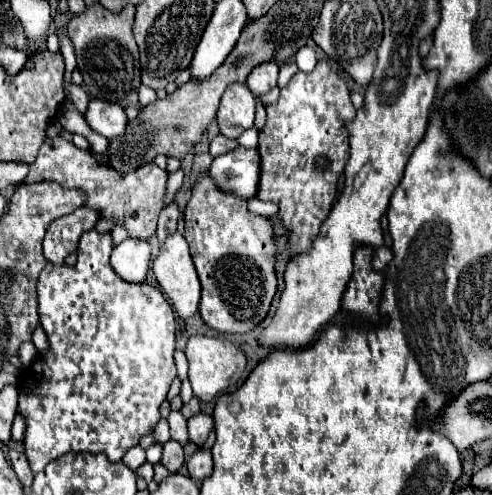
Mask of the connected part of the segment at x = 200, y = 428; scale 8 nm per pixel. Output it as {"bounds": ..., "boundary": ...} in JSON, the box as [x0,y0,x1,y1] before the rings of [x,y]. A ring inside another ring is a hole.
{"bounds":[187,414,213,446],"boundary":[[[197,414],[189,420],[187,424],[187,432],[189,432],[189,442],[201,446],[205,440],[207,440],[207,434],[213,426],[213,418],[211,416],[205,416],[205,414]]]}

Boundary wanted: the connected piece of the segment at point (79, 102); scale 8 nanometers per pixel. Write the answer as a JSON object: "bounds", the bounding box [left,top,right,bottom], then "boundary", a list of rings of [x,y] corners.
{"bounds":[63,82,89,114],"boundary":[[[69,82],[69,84],[65,84],[63,86],[63,92],[65,92],[65,96],[67,96],[67,100],[83,114],[85,110],[87,110],[87,102],[89,102],[89,96],[87,96],[87,92],[81,88],[81,86],[77,86],[77,84],[73,84],[73,82]]]}

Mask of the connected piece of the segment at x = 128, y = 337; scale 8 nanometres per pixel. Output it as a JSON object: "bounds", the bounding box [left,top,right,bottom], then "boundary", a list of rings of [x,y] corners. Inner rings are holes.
{"bounds":[19,230,175,472],"boundary":[[[91,230],[79,240],[77,264],[73,268],[49,262],[39,274],[39,318],[51,348],[47,356],[39,356],[39,360],[27,370],[29,382],[21,388],[19,398],[19,412],[27,420],[23,446],[33,472],[43,470],[47,462],[67,452],[103,452],[109,460],[119,462],[123,454],[139,442],[139,436],[153,432],[159,420],[159,404],[165,400],[169,384],[175,378],[173,310],[161,290],[147,282],[127,284],[119,280],[119,276],[111,272],[111,250],[111,234]],[[139,348],[147,348],[147,362],[139,362]]]}

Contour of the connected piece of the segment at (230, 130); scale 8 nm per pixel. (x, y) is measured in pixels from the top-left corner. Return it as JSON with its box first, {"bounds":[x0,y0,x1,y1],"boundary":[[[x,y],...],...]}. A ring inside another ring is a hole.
{"bounds":[217,84,255,138],"boundary":[[[231,84],[221,96],[217,108],[217,124],[223,136],[239,138],[255,120],[255,96],[247,92],[245,84]]]}

